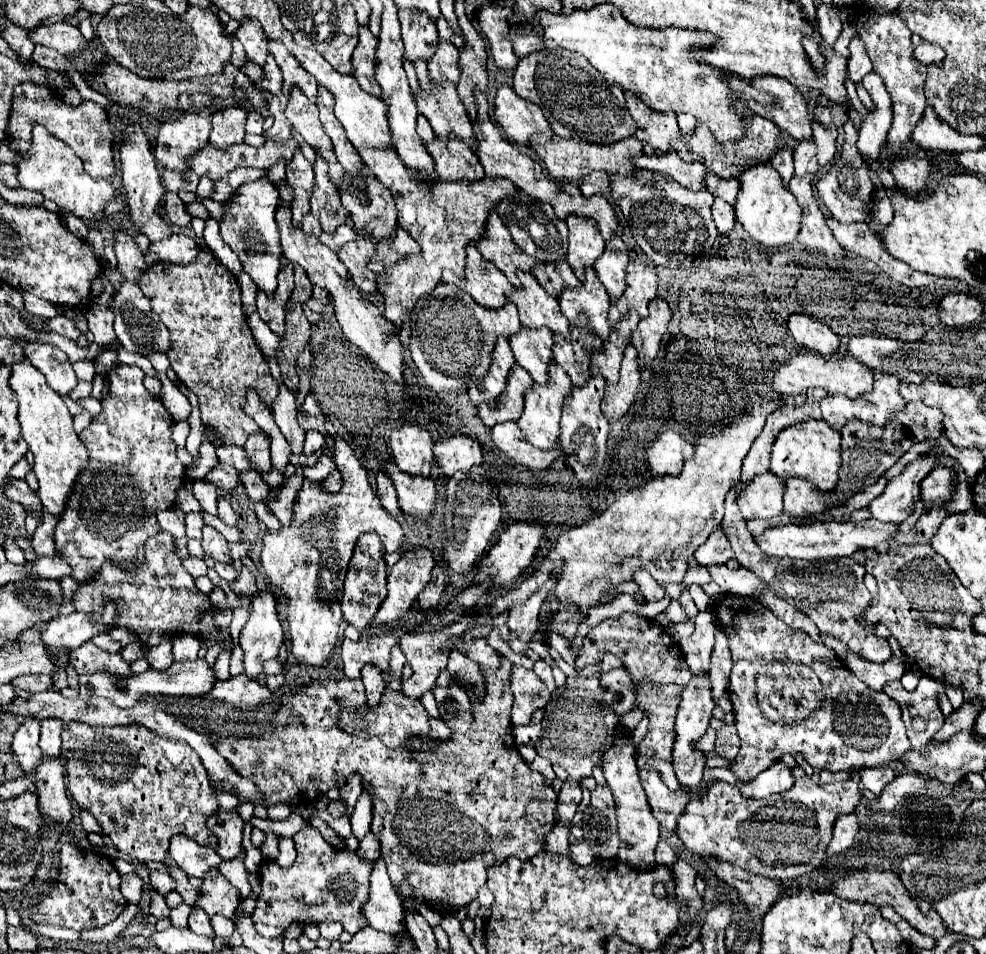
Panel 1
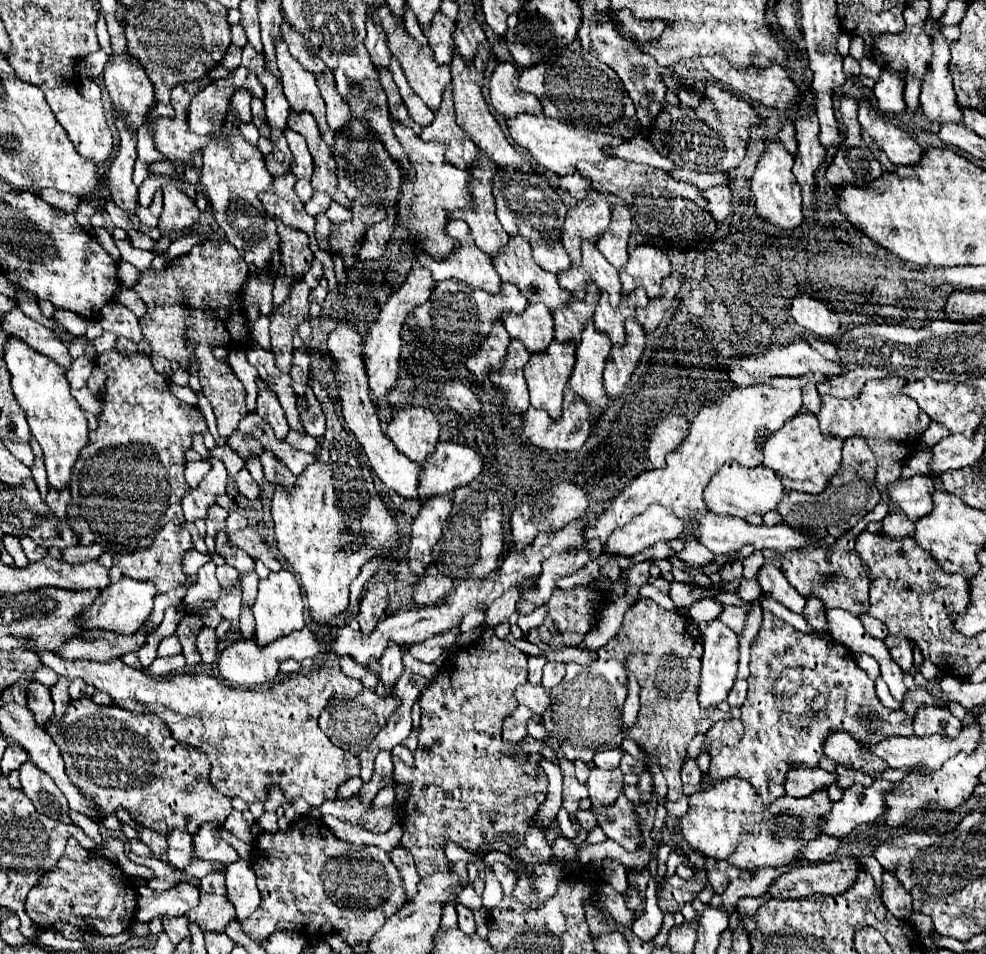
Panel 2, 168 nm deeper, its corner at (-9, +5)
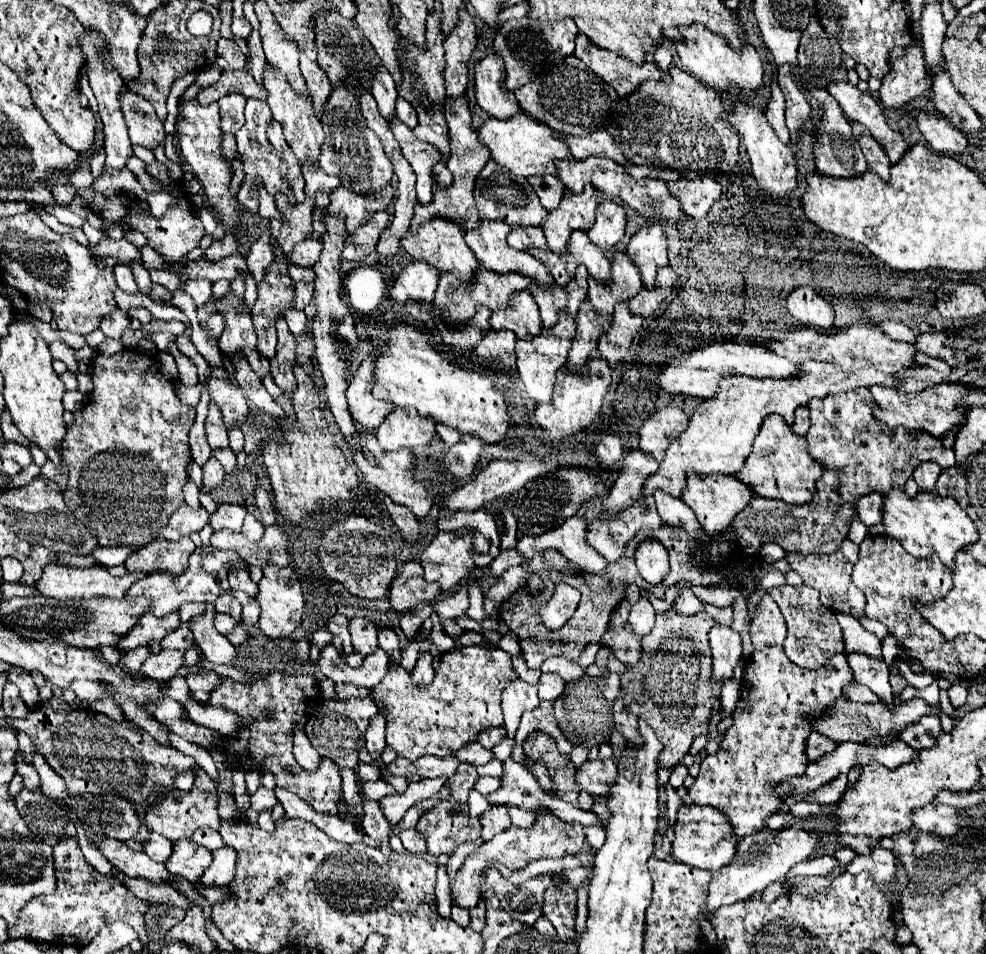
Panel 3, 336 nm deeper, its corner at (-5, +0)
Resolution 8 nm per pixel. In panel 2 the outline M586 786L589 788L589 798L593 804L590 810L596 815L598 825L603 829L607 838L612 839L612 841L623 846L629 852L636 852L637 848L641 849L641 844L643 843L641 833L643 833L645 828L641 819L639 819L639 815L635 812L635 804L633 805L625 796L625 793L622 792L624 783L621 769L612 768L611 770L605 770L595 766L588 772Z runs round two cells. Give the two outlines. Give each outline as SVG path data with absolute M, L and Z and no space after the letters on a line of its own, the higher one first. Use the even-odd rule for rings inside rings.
M595 766L588 772L586 786L594 810L611 807L623 790L623 773L620 768L605 770Z
M621 792L615 803L611 807L600 808L591 812L596 815L599 827L607 835L629 852L636 852L641 849L643 837L641 833L645 829L639 815L635 812L635 804Z

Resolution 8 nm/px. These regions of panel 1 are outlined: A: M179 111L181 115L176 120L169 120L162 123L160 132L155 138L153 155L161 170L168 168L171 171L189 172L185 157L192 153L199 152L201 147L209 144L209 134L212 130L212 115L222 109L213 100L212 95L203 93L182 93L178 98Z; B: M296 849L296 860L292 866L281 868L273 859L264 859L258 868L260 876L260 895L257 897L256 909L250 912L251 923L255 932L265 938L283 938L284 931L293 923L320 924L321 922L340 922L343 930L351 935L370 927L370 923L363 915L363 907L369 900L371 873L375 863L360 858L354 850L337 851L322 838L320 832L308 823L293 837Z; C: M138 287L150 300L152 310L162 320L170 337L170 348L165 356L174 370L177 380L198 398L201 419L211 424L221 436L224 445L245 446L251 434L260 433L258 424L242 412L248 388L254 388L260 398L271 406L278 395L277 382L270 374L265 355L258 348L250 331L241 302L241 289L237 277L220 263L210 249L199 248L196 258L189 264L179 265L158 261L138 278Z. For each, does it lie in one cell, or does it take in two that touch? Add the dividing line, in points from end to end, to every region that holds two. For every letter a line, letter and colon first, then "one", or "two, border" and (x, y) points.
A: one
B: one
C: one

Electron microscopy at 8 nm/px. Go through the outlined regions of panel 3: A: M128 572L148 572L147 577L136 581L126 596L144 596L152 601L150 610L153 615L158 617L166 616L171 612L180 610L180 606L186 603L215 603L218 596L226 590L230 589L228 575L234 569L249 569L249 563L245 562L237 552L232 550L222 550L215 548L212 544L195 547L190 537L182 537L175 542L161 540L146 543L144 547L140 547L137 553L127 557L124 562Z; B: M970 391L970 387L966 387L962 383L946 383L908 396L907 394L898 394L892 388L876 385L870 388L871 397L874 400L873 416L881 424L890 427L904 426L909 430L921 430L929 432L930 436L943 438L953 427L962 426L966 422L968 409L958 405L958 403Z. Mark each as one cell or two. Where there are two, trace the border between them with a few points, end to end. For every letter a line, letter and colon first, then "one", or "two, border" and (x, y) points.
A: two, border (195, 547), (187, 560), (187, 567), (180, 573), (173, 575), (156, 570), (149, 574)
B: one

